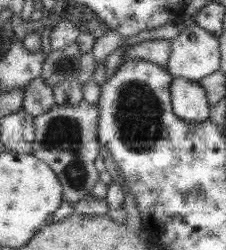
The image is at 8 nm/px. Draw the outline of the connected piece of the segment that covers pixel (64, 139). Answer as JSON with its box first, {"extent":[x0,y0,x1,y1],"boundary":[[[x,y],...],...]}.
{"extent":[34,100,103,205],"boundary":[[[83,100],[76,106],[55,106],[43,115],[35,116],[36,140],[34,154],[46,161],[62,180],[64,199],[74,205],[91,194],[99,181],[99,171],[95,169],[95,159],[103,154],[98,142],[100,109],[98,104]]]}

